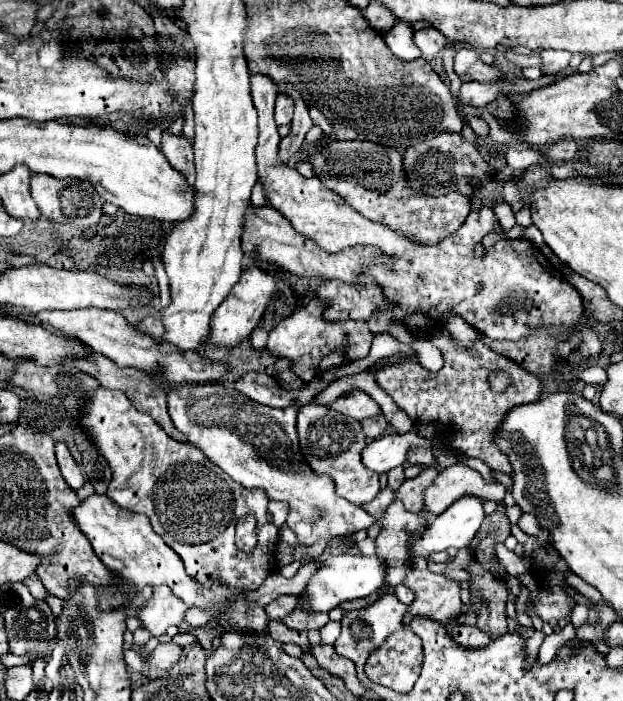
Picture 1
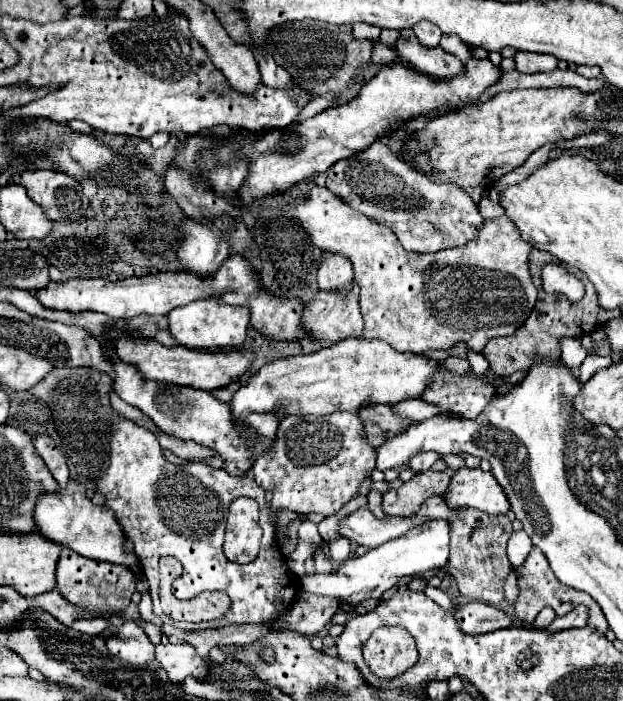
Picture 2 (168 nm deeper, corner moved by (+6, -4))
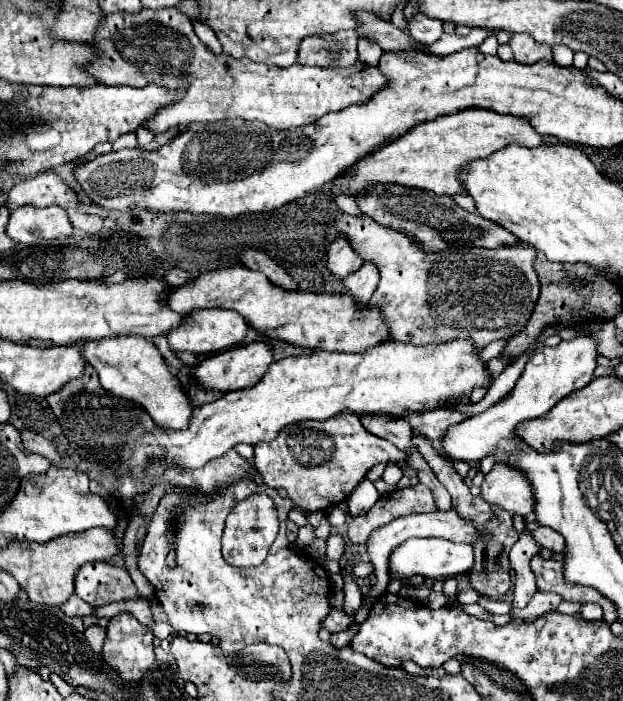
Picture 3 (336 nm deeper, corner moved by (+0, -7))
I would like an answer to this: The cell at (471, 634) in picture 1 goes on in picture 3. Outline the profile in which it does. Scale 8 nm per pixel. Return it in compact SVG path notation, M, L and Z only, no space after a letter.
M537 591L529 605L523 607L523 609L513 609L511 611L511 619L523 619L523 621L531 621L531 619L537 619L539 615L543 615L545 611L555 611L557 605L561 603L561 595L557 593L545 593L545 591Z

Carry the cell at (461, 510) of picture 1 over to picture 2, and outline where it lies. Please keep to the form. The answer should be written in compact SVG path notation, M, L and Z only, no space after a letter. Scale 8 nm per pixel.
M429 520L405 536L391 540L389 544L381 544L359 558L351 558L341 562L329 574L313 574L303 578L303 588L313 594L337 598L343 604L359 604L367 598L379 600L385 590L397 584L403 576L423 576L435 568L443 568L449 558L449 532L451 524L447 520Z

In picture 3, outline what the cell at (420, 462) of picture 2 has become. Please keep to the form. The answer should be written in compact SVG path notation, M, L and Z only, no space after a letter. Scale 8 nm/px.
M339 413L327 421L301 421L287 425L277 439L257 443L253 465L269 487L283 487L295 507L323 511L339 505L365 479L367 471L383 461L399 463L407 455L389 441L371 435L355 413Z

